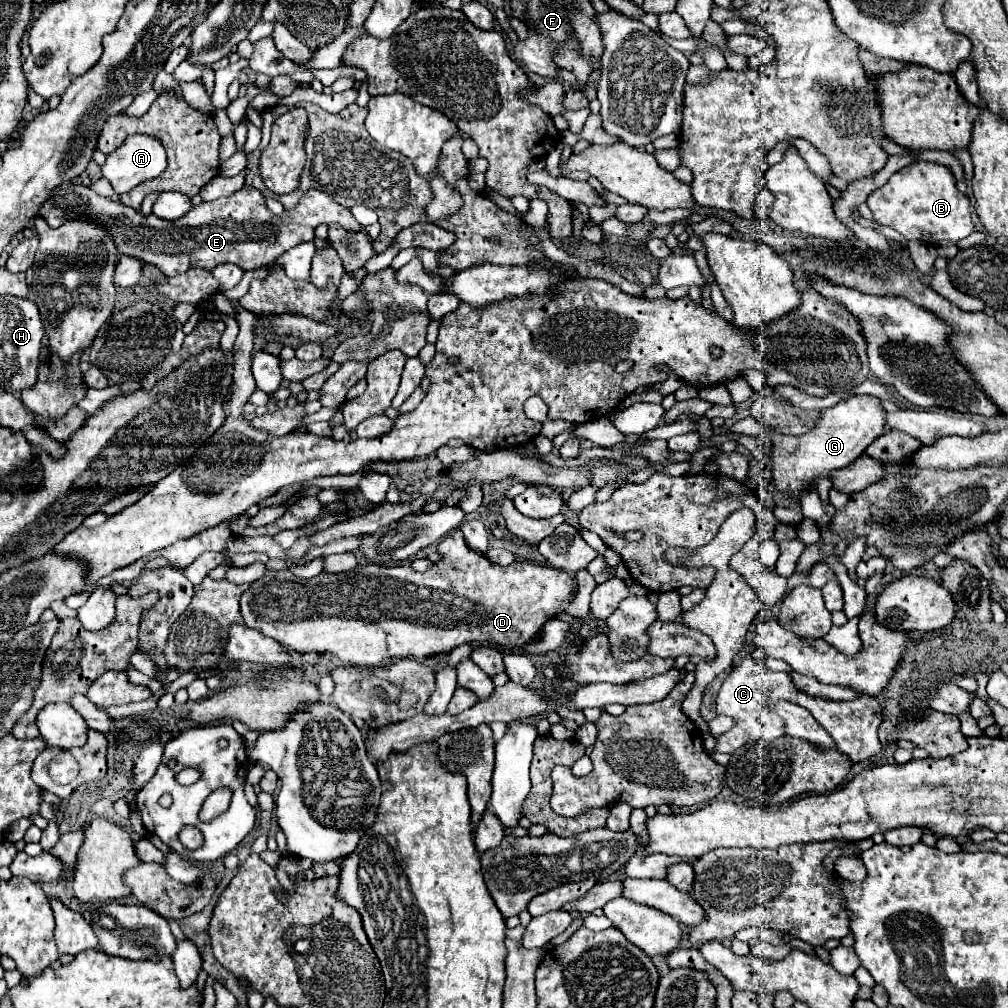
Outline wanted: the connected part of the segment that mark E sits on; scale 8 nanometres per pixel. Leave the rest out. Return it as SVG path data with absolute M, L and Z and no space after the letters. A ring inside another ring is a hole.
M64 183L56 187L56 191L52 191L50 201L46 201L38 213L48 221L50 227L60 227L64 221L72 219L96 221L116 241L116 247L122 255L148 261L156 265L166 277L180 275L192 267L212 271L222 263L234 263L244 271L268 265L290 247L312 241L314 229L322 223L338 223L348 231L362 229L350 209L338 205L336 201L332 201L332 197L328 197L328 193L318 189L304 193L294 209L284 210L278 217L272 217L266 207L266 197L258 189L242 187L230 197L208 203L204 201L198 207L192 207L184 217L166 221L154 217L154 213L144 215L142 211L126 207L120 201L100 197L90 187Z

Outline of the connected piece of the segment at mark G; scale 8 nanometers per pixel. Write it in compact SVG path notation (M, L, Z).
M860 395L824 409L816 427L806 435L774 435L770 449L770 467L776 489L800 501L806 491L816 487L816 479L830 477L834 471L852 465L864 453L864 449L882 433L886 433L886 413L880 401L876 397Z

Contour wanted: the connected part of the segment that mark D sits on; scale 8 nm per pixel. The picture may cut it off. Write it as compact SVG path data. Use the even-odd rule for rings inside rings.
M460 529L448 533L448 537L438 543L438 553L442 559L424 573L416 573L410 567L358 565L350 573L320 573L310 581L302 581L294 577L290 569L268 571L242 595L240 611L250 629L276 639L288 651L330 653L348 665L382 667L382 663L390 665L406 657L424 661L434 655L446 655L462 643L488 643L502 653L524 653L528 643L540 639L544 623L566 613L564 609L574 597L574 579L562 569L526 561L514 561L508 567L494 565L484 553L472 551L466 545Z

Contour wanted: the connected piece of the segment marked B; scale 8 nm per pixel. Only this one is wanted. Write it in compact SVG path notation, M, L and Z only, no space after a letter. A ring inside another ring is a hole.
M916 161L906 169L900 169L884 187L876 189L868 197L866 205L880 225L888 225L902 233L904 239L914 239L920 243L958 243L974 231L970 199L964 193L958 193L952 171L938 163Z

